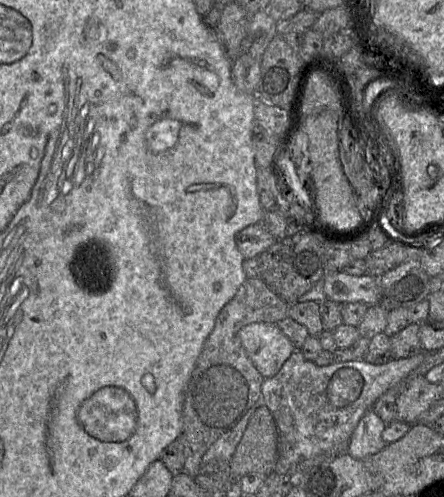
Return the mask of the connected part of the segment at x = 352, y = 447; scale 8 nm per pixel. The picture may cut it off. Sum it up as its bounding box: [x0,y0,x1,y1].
[346,408,386,460]

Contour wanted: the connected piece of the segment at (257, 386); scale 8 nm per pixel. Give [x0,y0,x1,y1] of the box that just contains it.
[181,277,289,478]

